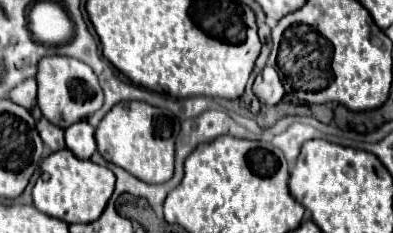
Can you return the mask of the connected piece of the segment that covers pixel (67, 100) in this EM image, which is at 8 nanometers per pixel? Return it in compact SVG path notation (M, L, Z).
M44 56L38 64L38 106L52 124L66 130L78 120L86 120L102 106L102 90L90 66L70 56Z

